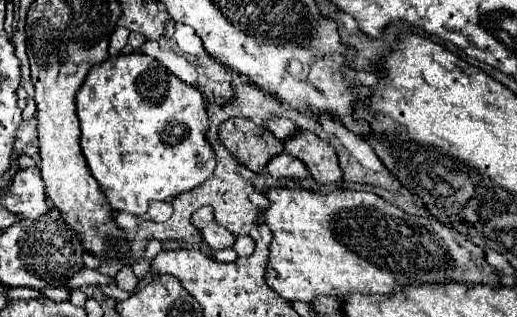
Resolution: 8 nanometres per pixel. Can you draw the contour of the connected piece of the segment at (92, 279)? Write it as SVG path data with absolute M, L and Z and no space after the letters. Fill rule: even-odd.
M82 267L74 279L70 279L66 283L66 289L74 289L74 287L82 287L82 285L106 285L106 283L116 283L114 279L98 273L98 271L92 271L88 267Z

